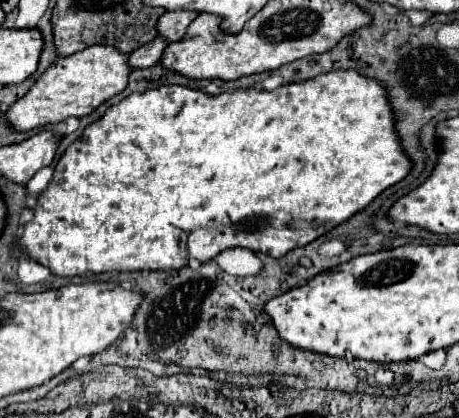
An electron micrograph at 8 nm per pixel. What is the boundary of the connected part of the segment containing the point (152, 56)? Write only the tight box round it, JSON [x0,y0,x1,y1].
[130,36,168,68]

